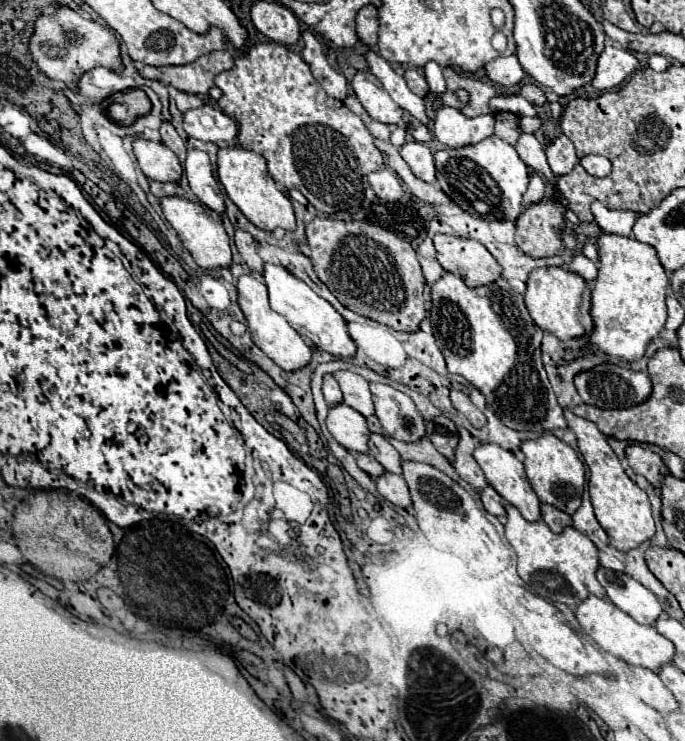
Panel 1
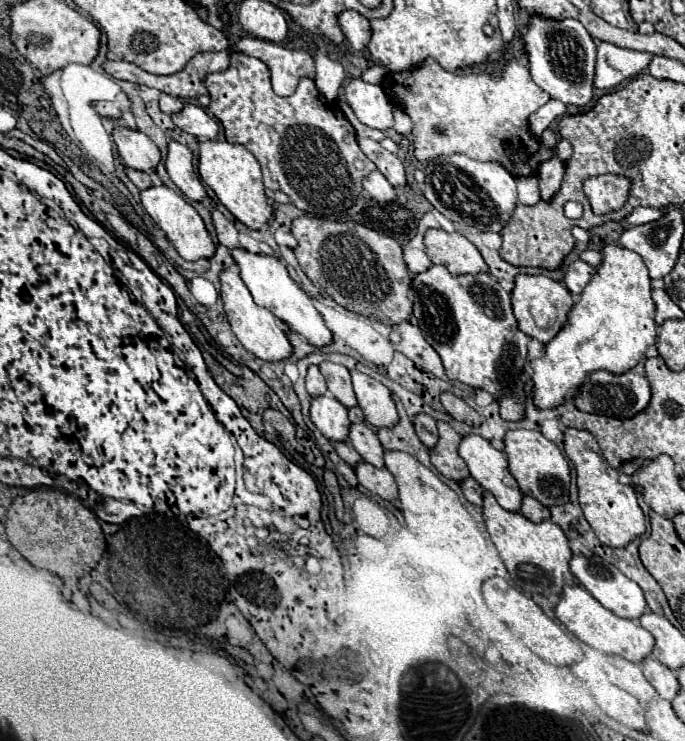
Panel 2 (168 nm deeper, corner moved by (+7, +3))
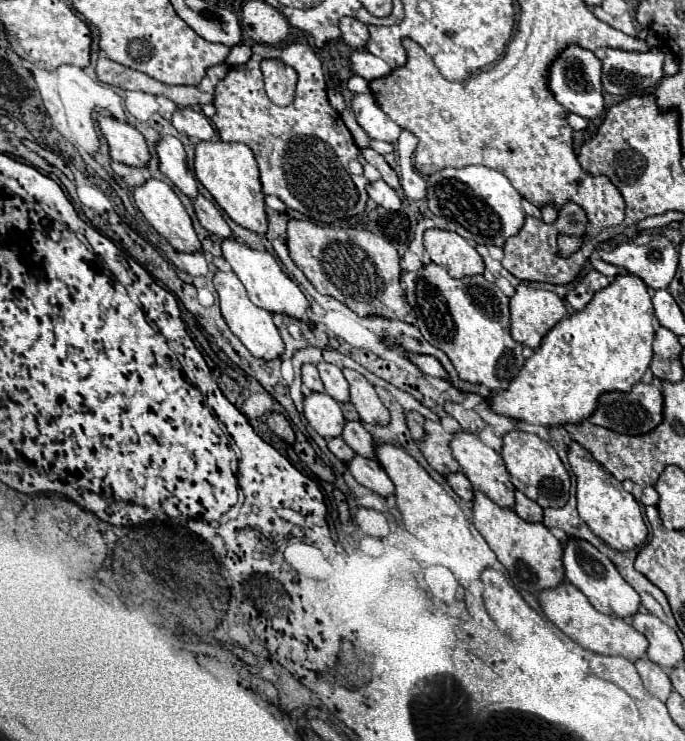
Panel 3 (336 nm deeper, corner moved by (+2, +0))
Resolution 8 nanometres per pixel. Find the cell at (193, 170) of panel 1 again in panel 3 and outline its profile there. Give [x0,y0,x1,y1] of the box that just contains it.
[157,136,197,200]

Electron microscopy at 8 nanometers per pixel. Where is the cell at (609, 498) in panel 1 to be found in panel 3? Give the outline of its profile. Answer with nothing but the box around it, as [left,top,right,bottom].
[569,442,647,550]

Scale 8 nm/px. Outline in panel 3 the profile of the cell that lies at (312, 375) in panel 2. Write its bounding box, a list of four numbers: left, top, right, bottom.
[301,364,323,392]

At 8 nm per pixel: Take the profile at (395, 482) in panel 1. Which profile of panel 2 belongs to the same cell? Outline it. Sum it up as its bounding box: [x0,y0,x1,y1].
[354,463,398,501]

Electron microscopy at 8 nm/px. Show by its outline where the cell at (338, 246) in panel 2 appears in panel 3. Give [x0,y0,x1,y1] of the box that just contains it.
[285,218,411,320]

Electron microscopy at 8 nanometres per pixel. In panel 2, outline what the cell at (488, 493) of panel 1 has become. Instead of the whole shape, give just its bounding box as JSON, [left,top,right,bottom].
[460,477,484,507]

